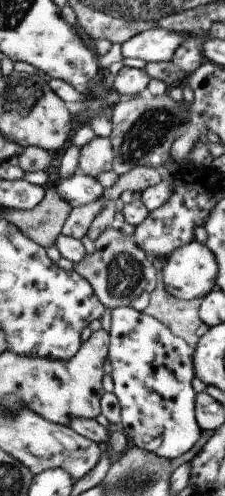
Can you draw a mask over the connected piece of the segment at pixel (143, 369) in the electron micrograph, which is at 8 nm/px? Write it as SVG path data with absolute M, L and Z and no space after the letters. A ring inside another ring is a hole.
M118 307L110 311L106 357L111 365L112 393L117 398L120 409L118 426L126 435L129 445L168 461L193 447L201 429L194 418L196 393L191 388L191 379L194 377L192 353L192 347L180 337L174 336L165 325L150 315L130 307Z

